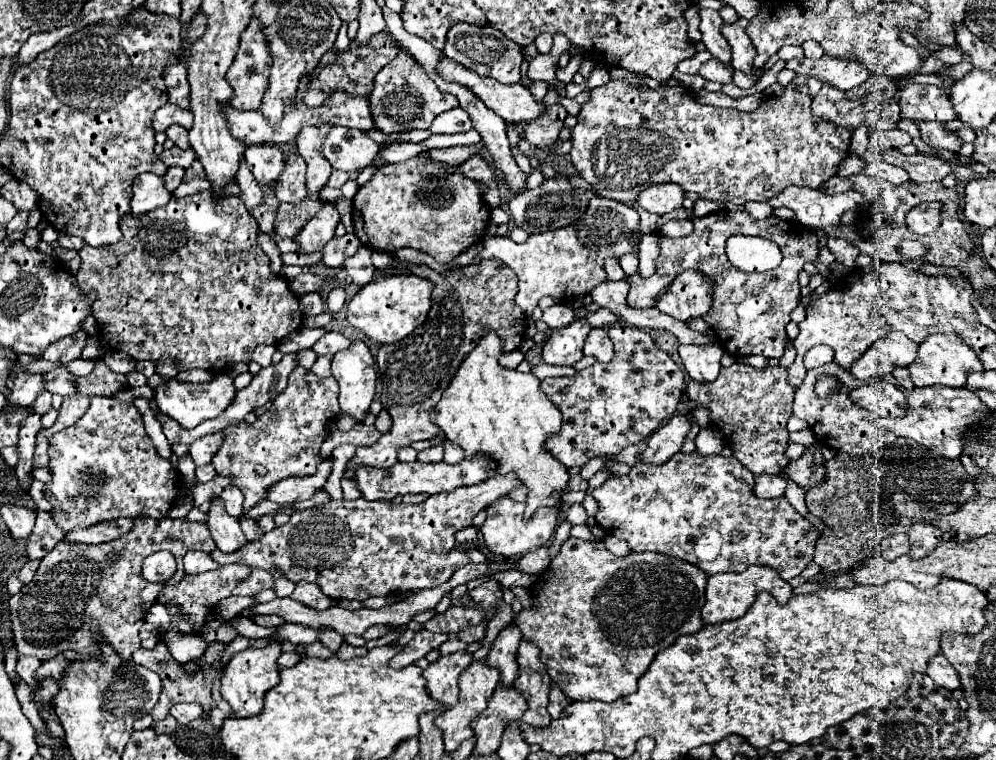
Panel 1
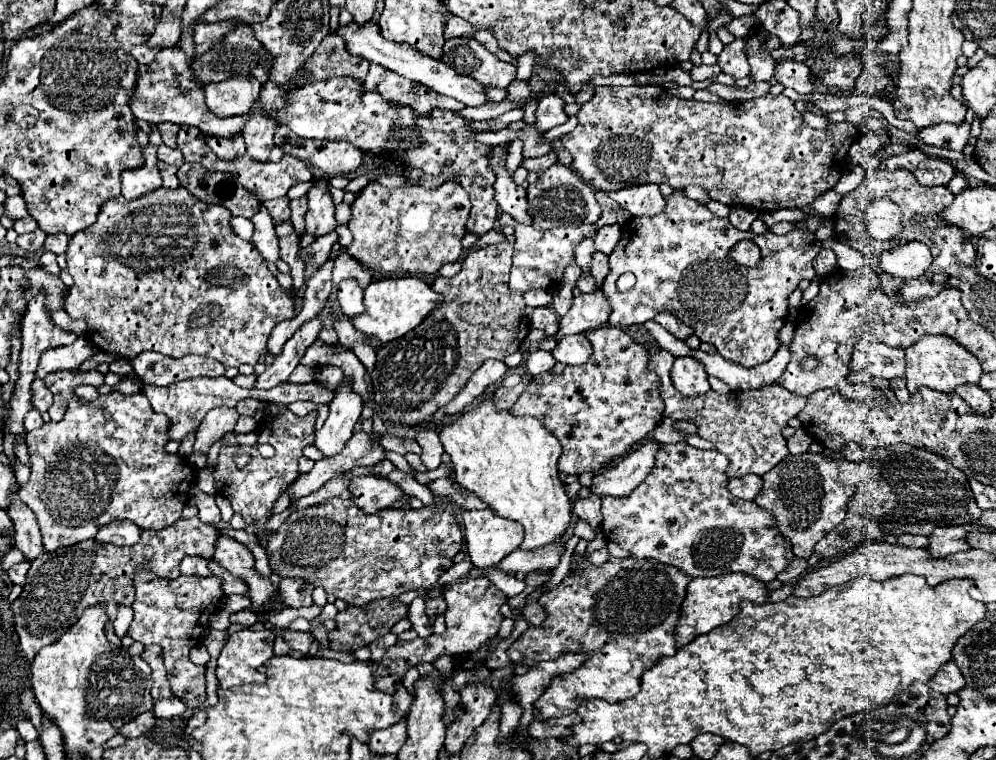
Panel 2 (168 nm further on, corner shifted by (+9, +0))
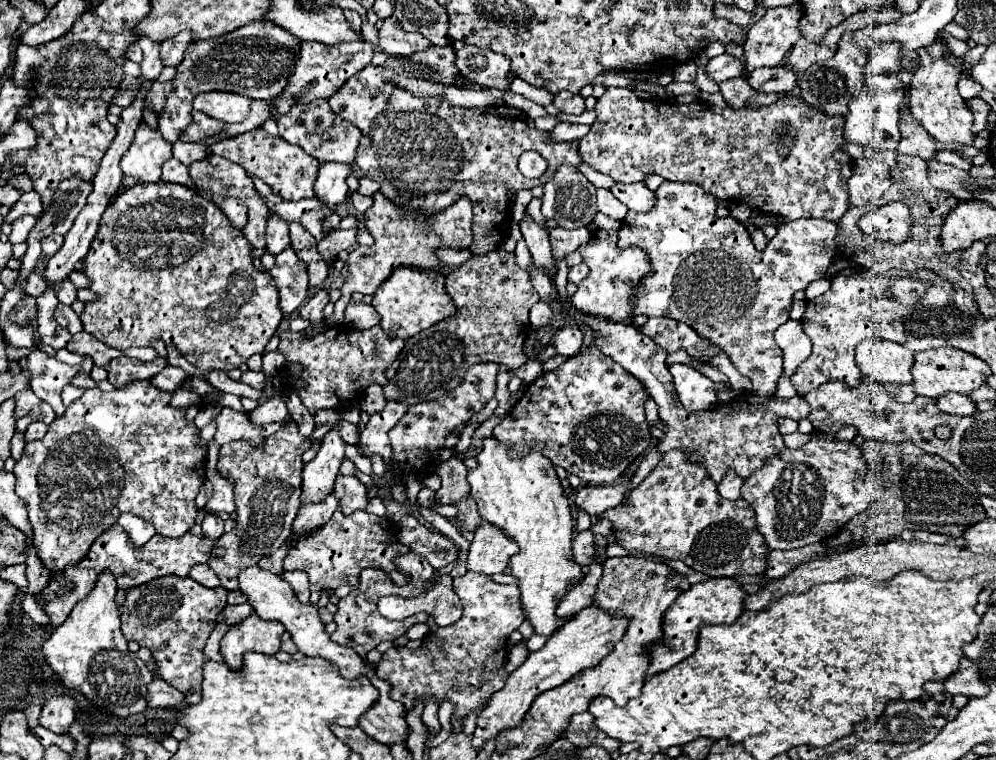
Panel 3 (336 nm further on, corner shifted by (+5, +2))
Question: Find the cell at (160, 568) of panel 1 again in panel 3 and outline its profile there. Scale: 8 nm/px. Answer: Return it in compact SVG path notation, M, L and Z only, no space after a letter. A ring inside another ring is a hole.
M164 575L130 589L120 609L124 637L152 651L158 661L160 677L184 693L186 703L200 701L202 667L208 661L202 649L216 625L216 615L226 607L226 593L228 591L224 587L208 589L190 577L180 579Z

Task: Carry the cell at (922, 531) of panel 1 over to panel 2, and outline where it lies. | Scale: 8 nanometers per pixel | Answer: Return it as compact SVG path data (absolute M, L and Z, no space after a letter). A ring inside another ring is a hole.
M954 525L954 527L938 527L928 535L928 547L926 551L932 557L946 557L950 553L966 551L970 549L966 543L966 535L972 531L972 525Z

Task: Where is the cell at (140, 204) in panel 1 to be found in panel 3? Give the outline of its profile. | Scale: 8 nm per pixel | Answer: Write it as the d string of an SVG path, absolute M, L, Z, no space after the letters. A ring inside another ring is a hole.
M142 121L134 143L120 165L124 175L132 175L144 183L156 183L160 181L162 163L166 159L172 159L172 143L164 141L156 129Z

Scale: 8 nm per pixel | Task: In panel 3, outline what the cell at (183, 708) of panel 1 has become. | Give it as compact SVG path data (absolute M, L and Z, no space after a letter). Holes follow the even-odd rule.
M154 679L148 683L148 707L176 707L184 701L184 695L168 685L164 679Z

